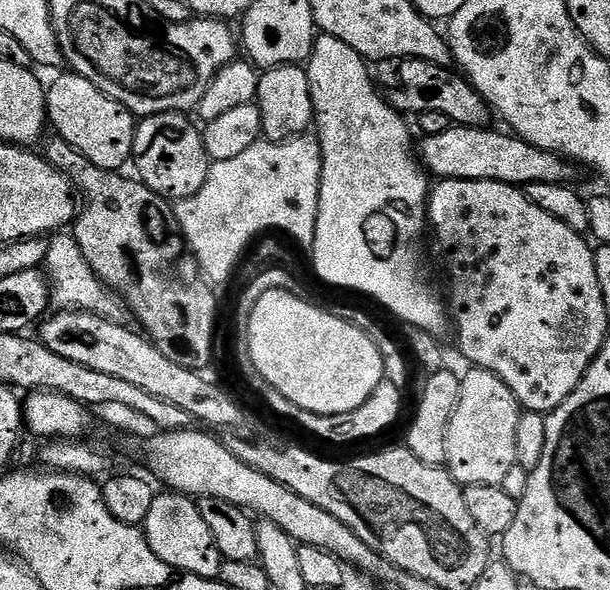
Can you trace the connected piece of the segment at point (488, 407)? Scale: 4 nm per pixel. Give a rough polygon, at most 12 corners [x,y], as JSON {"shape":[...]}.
{"shape":[[460,375],[445,466],[462,488],[517,465],[523,407],[499,376]]}

